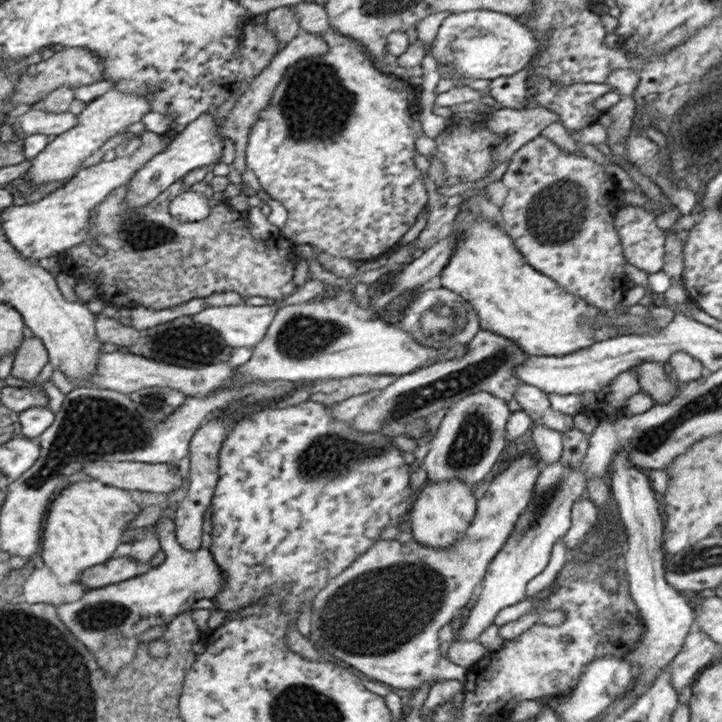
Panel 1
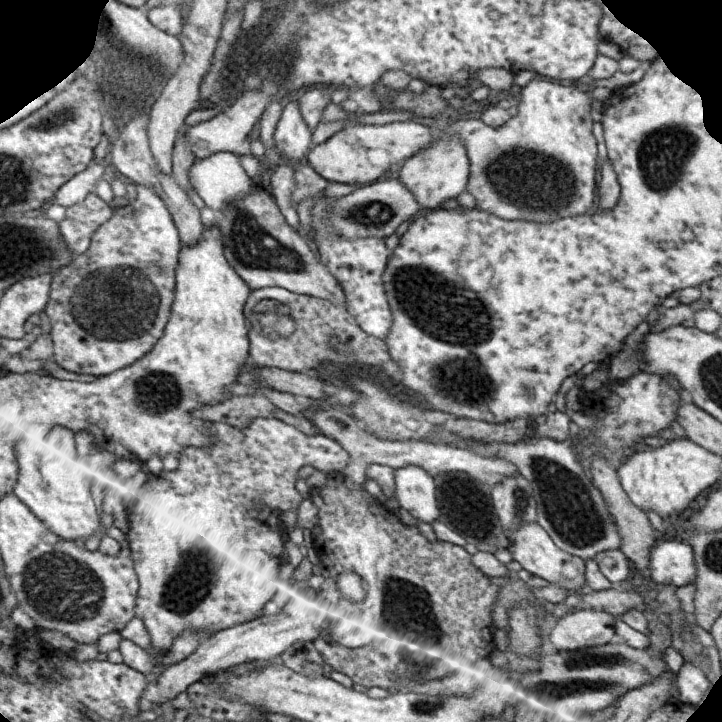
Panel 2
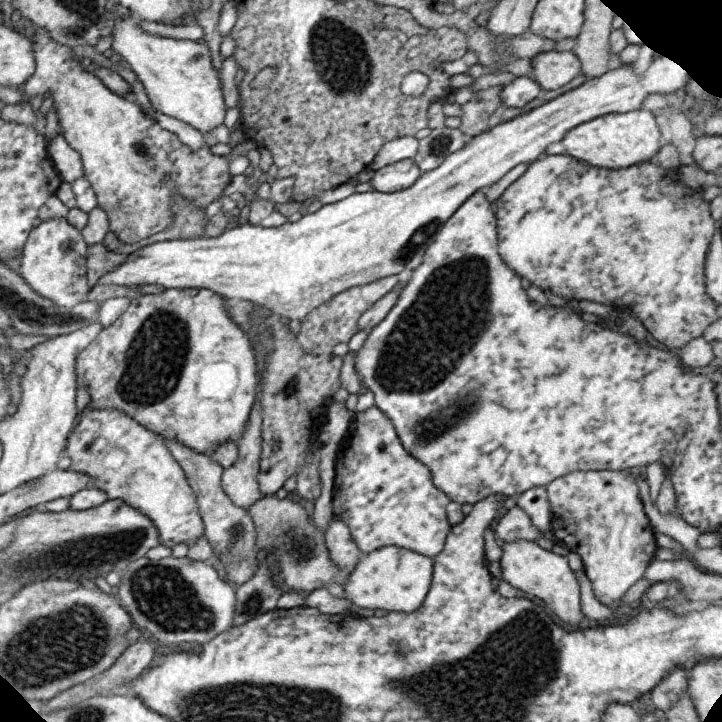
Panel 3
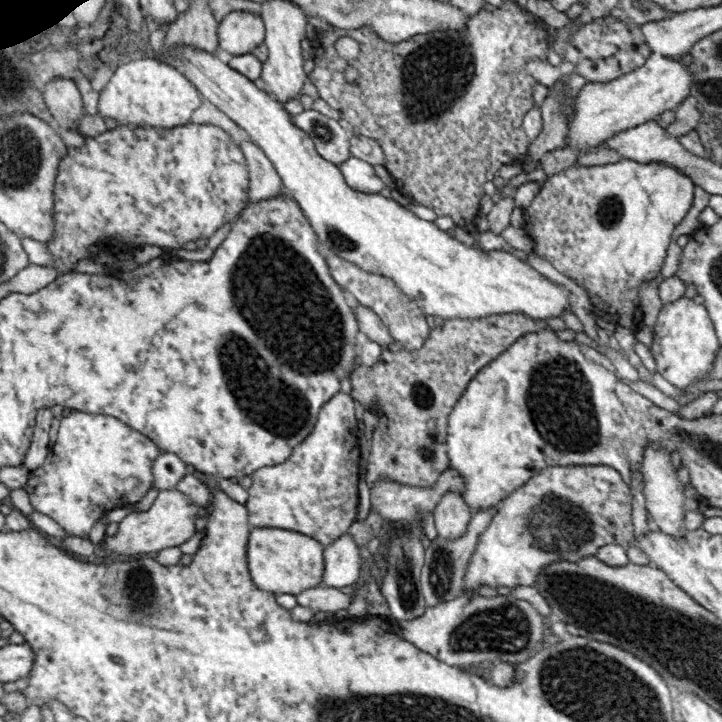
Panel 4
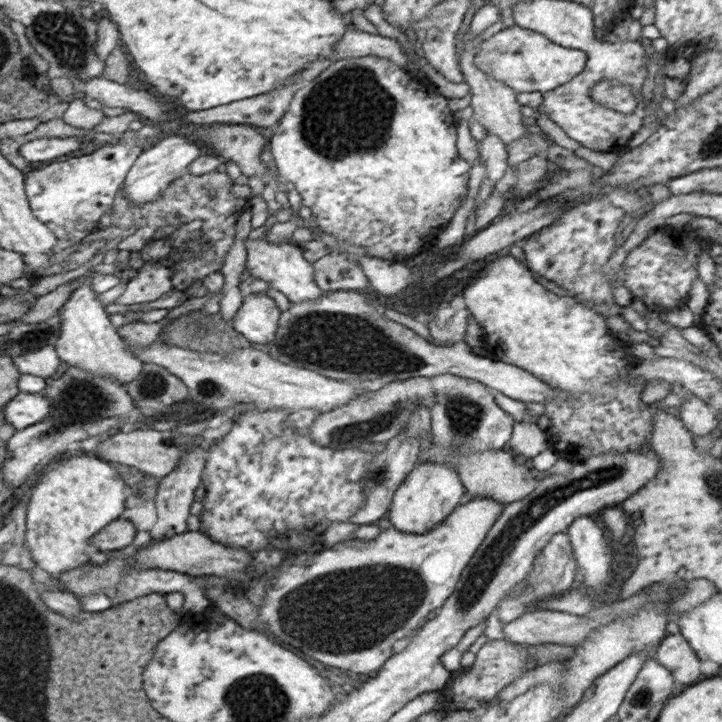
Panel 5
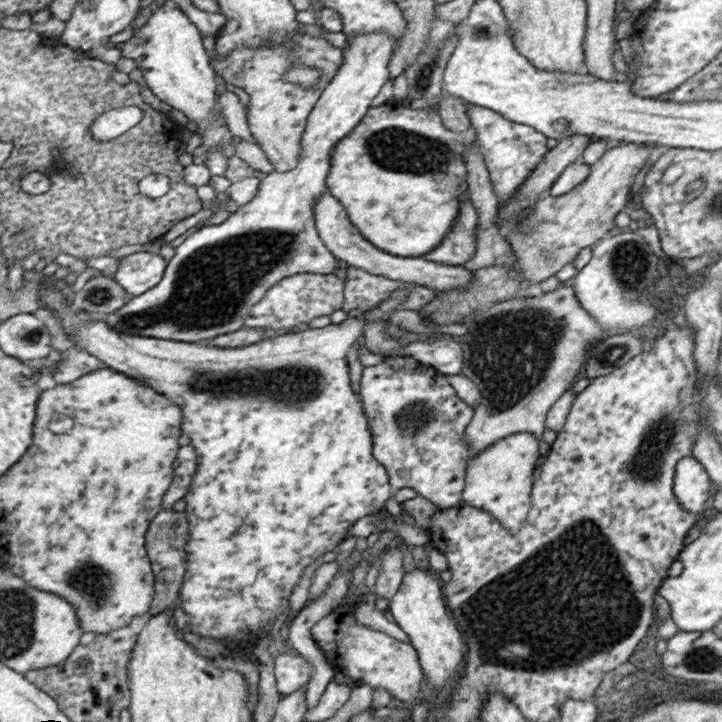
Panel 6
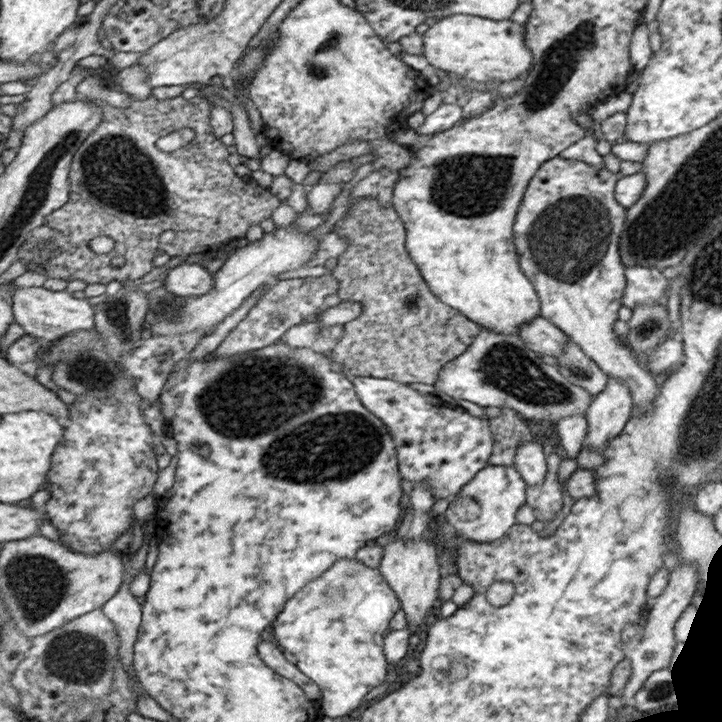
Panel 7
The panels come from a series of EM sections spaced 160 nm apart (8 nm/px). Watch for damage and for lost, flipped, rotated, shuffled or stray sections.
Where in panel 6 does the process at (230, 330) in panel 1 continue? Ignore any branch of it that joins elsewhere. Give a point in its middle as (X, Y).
(139, 272)

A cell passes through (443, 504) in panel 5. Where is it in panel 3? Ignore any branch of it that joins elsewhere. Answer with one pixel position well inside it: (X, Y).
(535, 572)

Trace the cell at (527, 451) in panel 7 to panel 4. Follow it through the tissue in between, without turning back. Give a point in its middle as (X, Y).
(342, 562)

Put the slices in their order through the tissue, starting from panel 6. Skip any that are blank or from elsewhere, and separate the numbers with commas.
6, 3, 4, 7, 2, 1, 5

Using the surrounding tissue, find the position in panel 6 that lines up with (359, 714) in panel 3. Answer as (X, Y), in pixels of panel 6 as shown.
(627, 509)

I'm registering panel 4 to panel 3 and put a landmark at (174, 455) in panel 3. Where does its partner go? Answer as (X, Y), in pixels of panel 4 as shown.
(524, 490)

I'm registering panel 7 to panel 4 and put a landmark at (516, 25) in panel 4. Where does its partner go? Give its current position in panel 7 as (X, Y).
(97, 76)

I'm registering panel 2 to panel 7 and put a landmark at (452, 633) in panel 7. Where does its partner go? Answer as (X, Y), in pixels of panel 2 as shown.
(458, 74)

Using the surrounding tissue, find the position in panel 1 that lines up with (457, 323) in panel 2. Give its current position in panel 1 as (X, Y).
(323, 460)

